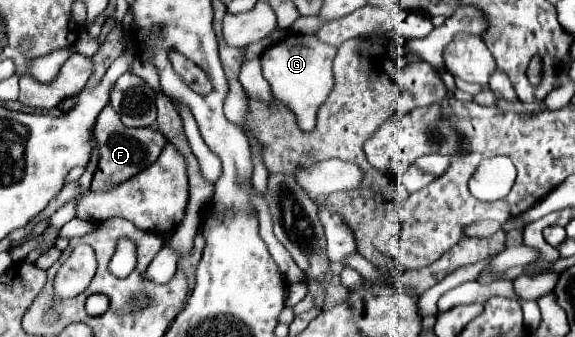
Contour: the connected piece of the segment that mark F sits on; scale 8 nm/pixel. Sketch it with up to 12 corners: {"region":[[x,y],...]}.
{"region":[[110,105],[94,125],[94,185],[116,185],[158,159],[166,137],[122,125]]}

